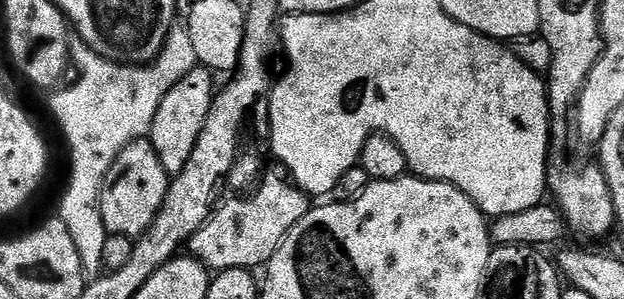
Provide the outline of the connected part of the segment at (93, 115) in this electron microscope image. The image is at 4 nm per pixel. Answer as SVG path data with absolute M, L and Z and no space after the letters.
M175 24L170 30L169 38L153 63L141 66L108 60L81 40L73 43L72 66L75 71L78 69L78 82L71 86L63 85L53 95L55 98L50 102L50 110L70 149L70 179L62 194L60 217L68 228L68 236L72 236L72 244L76 244L76 252L80 252L80 264L87 279L93 280L103 273L107 233L100 203L102 185L116 156L120 156L128 144L149 135L160 100L164 100L164 96L168 96L168 92L172 92L172 88L197 65L198 57L192 49L192 40L182 24Z

